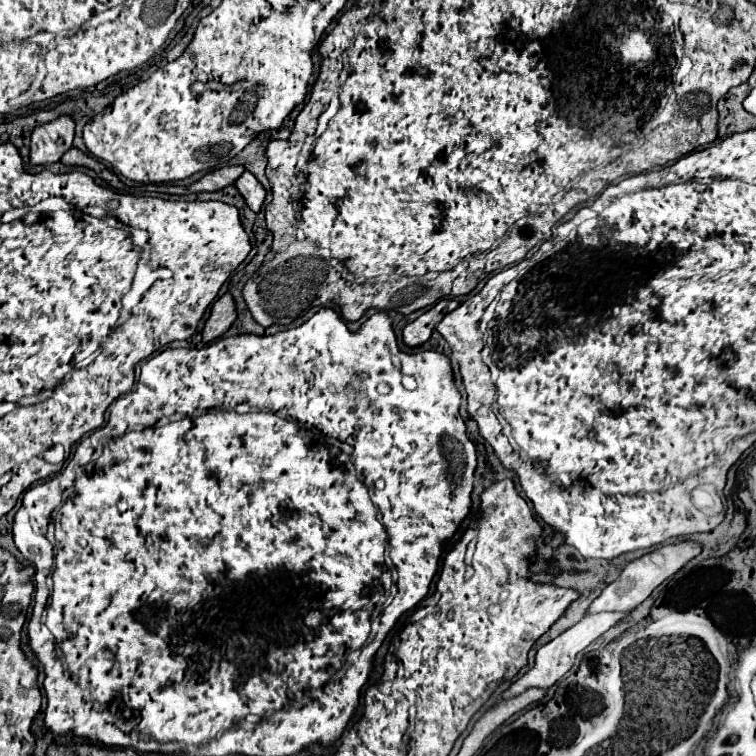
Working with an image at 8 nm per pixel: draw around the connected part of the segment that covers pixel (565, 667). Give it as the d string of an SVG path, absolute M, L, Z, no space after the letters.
M599 613L599 615L591 615L591 617L585 617L581 619L577 625L573 625L571 629L567 629L565 633L561 633L559 637L555 637L551 643L543 645L537 655L535 655L535 665L531 671L527 671L521 679L517 679L515 683L511 683L511 687L507 691L501 693L499 701L507 701L507 699L513 699L517 695L521 695L525 689L531 689L531 687L537 687L537 689L543 689L547 691L551 685L555 685L571 667L573 667L573 661L575 661L575 655L585 649L587 645L591 645L599 635L603 635L609 627L613 627L619 619L623 619L625 613Z

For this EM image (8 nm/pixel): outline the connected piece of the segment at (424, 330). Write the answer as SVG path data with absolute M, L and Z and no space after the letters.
M441 299L437 301L433 307L429 307L423 315L419 315L415 321L411 321L409 325L405 325L403 329L403 341L409 345L409 347L419 347L423 345L433 329L437 327L437 323L453 309L459 307L459 301L457 299Z

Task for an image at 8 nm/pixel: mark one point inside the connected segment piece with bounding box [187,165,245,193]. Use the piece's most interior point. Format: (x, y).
(214, 180)

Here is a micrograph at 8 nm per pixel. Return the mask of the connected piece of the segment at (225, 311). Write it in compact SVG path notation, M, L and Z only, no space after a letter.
M225 293L211 307L211 315L203 329L203 343L211 343L211 341L219 339L235 323L235 319L237 319L235 299L231 293Z

